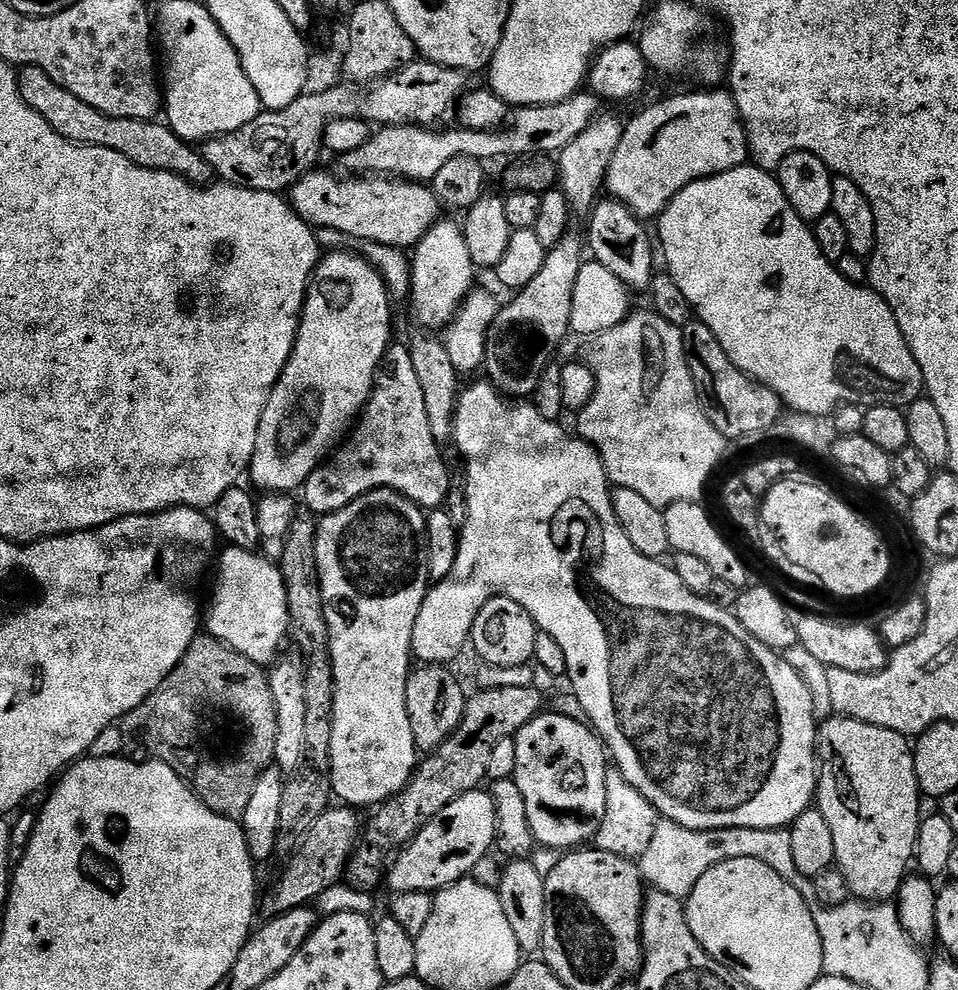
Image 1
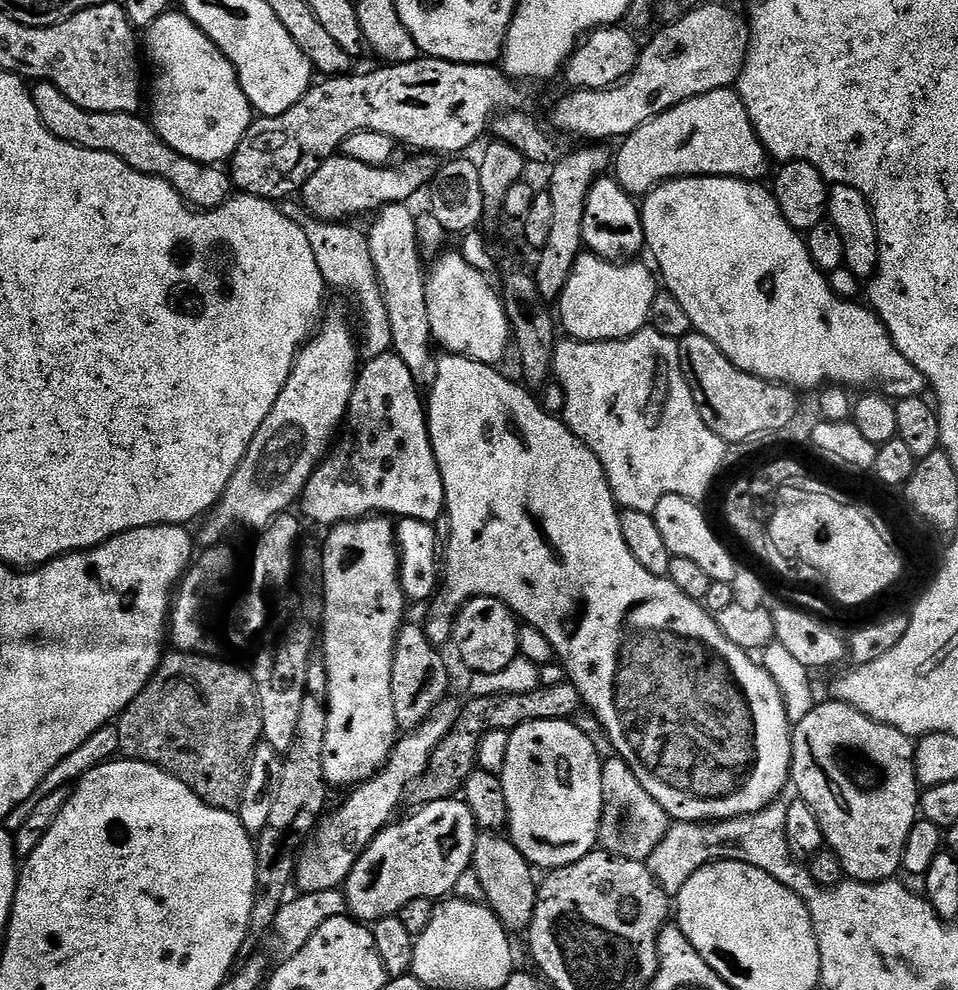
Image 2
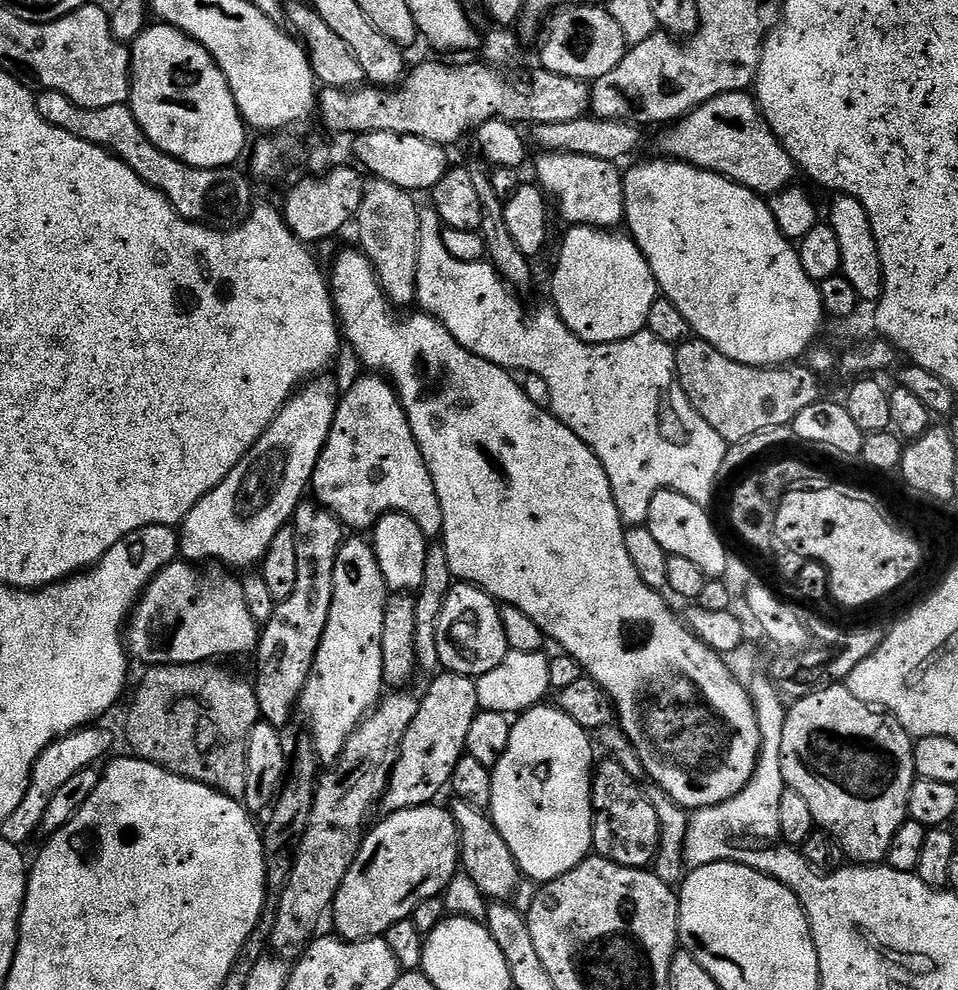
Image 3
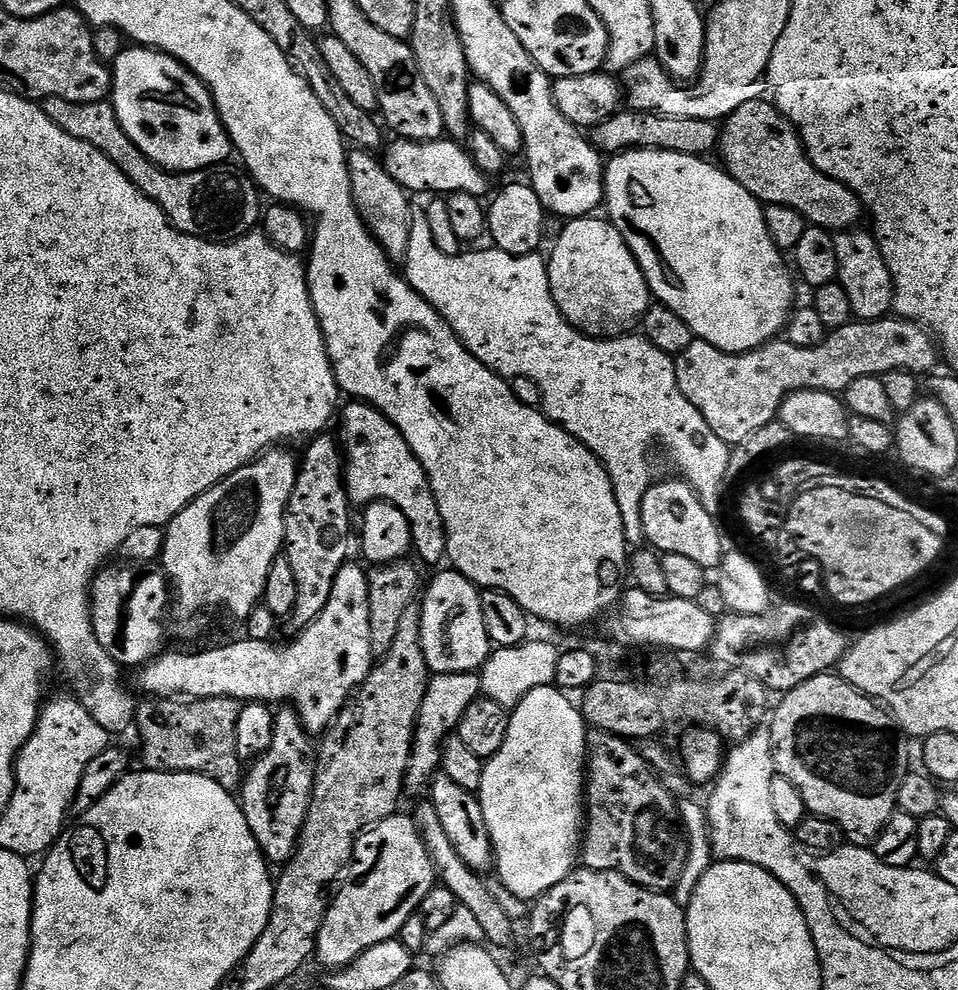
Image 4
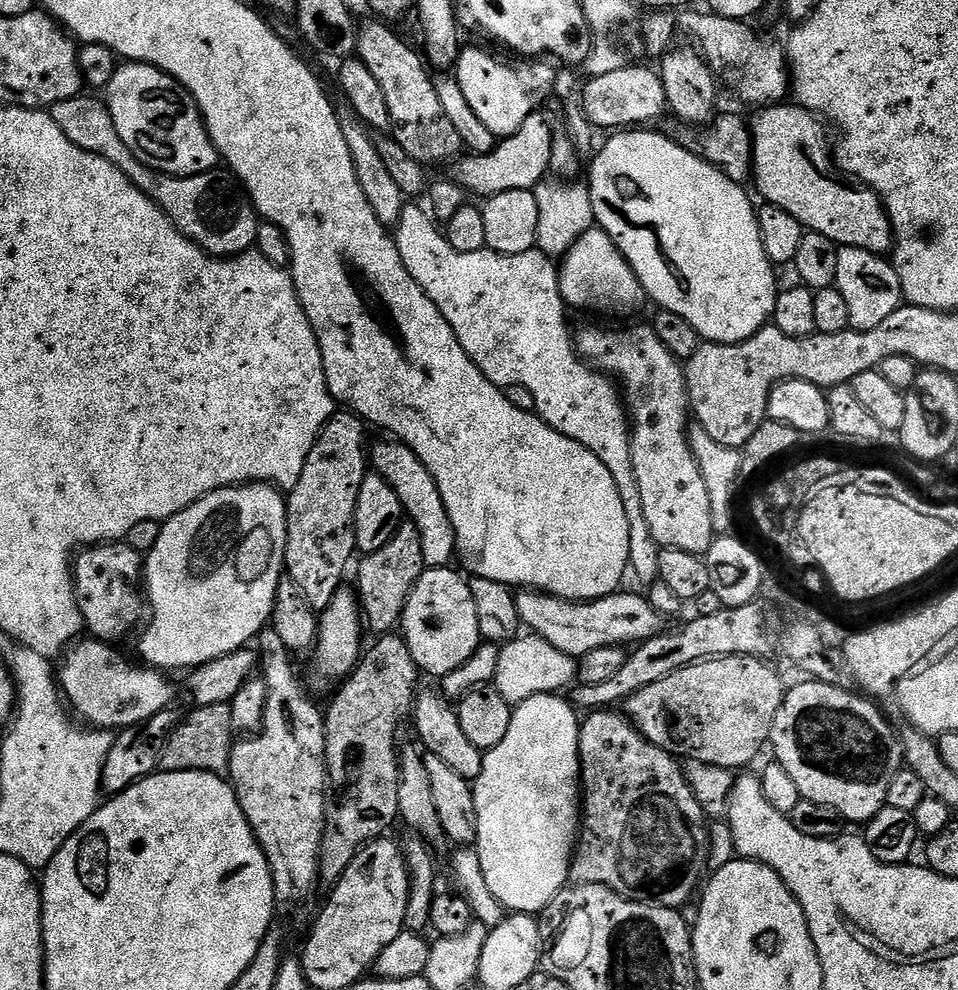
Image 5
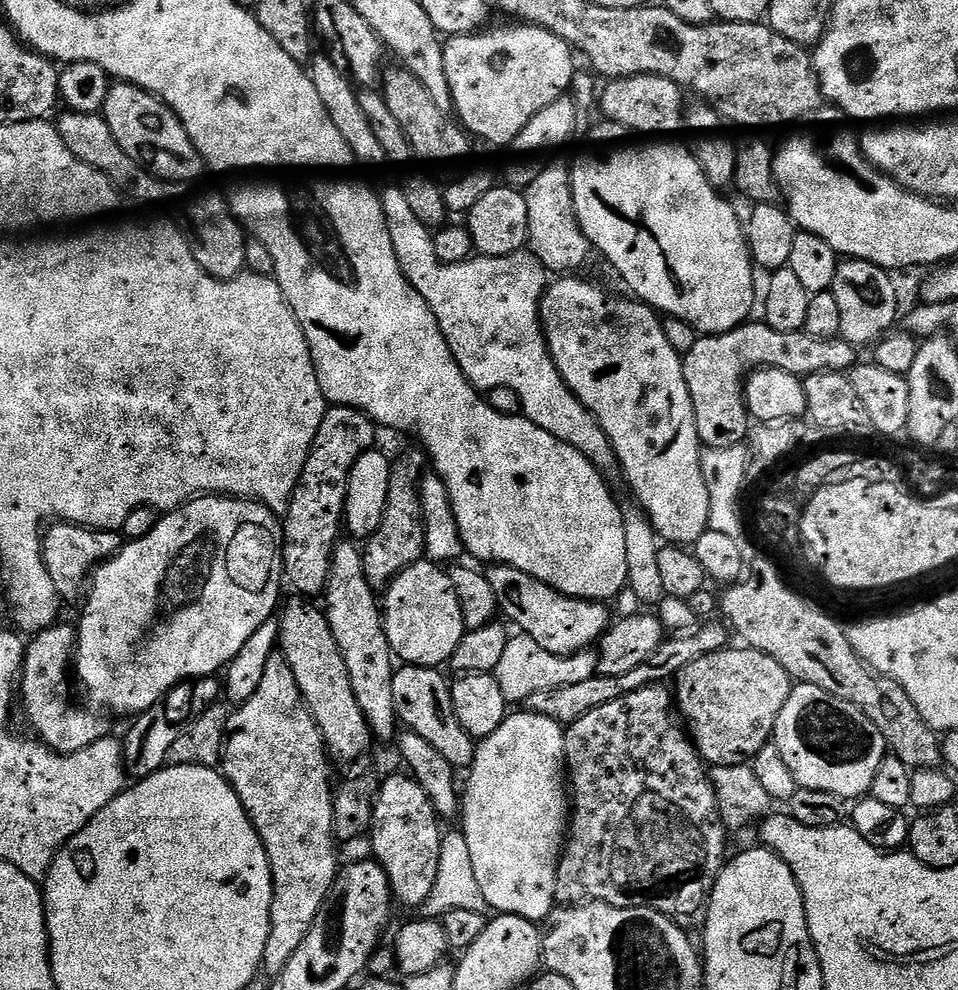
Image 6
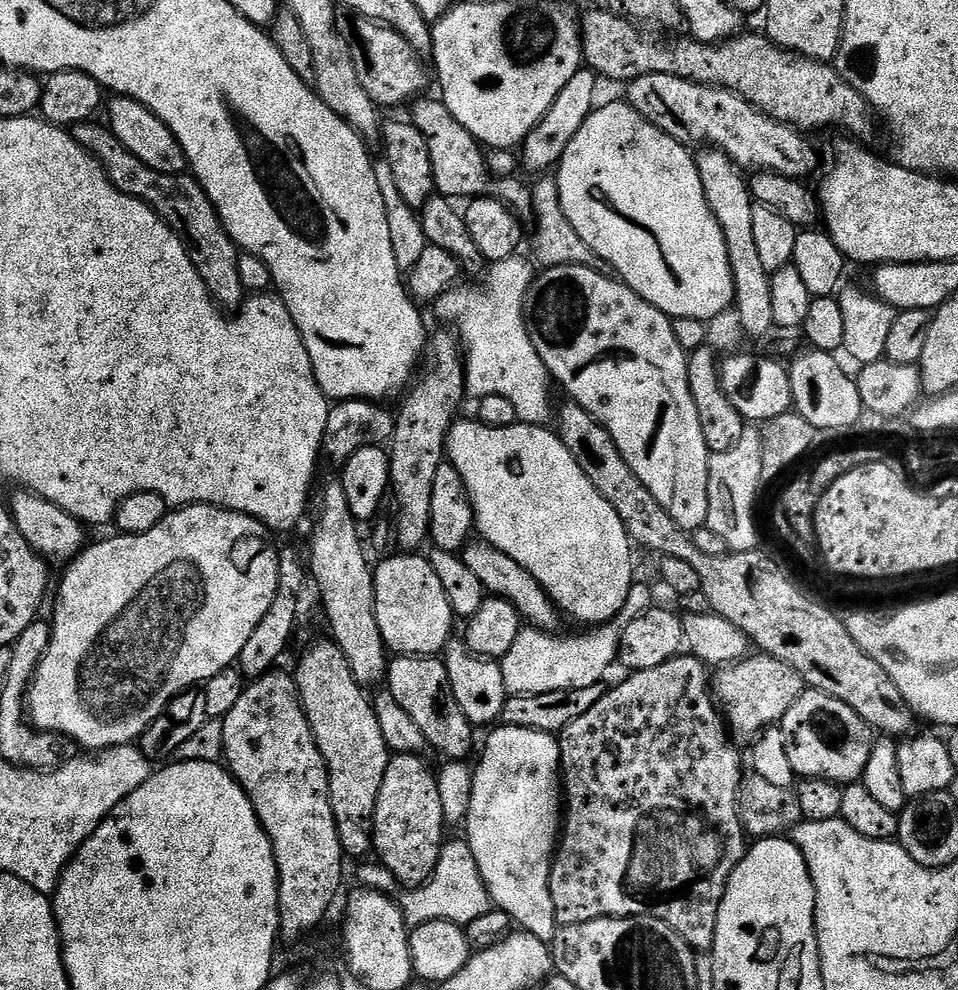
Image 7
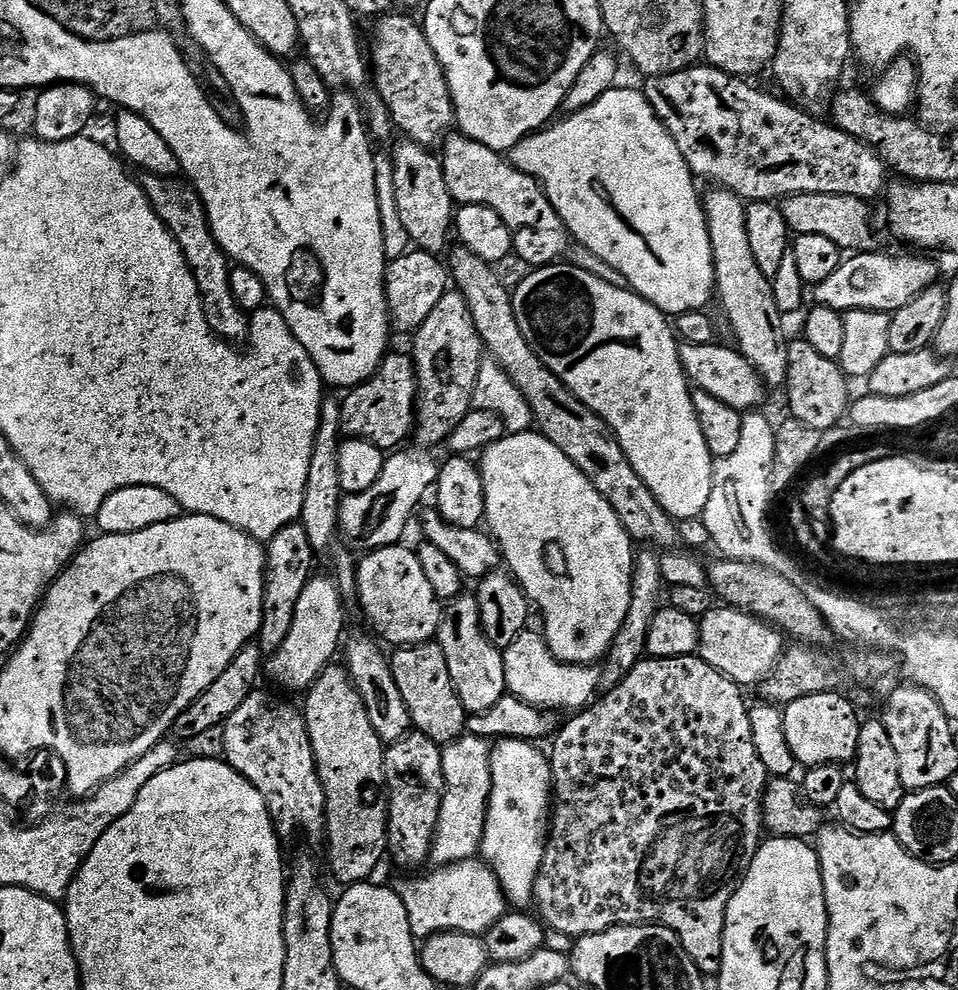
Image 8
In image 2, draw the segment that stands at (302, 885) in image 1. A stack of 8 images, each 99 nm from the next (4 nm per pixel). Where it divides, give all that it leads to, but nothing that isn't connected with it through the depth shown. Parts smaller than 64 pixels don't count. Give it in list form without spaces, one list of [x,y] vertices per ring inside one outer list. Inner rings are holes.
[[[445,698],[435,712],[429,716],[426,722],[422,722],[422,726],[418,726],[413,732],[404,732],[397,739],[396,745],[392,747],[392,756],[384,764],[376,775],[371,776],[365,784],[357,784],[347,793],[348,801],[337,810],[336,813],[325,815],[320,823],[316,826],[316,831],[312,833],[310,839],[305,843],[297,861],[296,861],[296,877],[294,879],[294,888],[300,894],[315,894],[318,891],[336,890],[347,881],[348,875],[354,870],[356,858],[367,848],[369,842],[383,830],[393,823],[396,811],[400,808],[400,803],[404,800],[404,795],[409,795],[410,789],[415,785],[417,780],[424,777],[425,770],[428,769],[430,758],[434,754],[434,750],[442,742],[442,738],[446,738],[446,734],[454,726],[456,717],[459,716],[461,705],[455,704],[452,698]]]

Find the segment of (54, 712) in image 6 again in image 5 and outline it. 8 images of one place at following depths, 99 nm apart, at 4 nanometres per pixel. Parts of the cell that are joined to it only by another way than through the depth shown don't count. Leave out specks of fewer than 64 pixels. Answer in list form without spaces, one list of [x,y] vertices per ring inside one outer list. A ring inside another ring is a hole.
[[[84,639],[67,645],[64,661],[60,666],[58,664],[58,685],[67,707],[77,717],[80,715],[79,719],[85,725],[96,729],[123,730],[171,709],[176,688],[164,677],[167,675],[161,669],[131,664],[105,641]]]

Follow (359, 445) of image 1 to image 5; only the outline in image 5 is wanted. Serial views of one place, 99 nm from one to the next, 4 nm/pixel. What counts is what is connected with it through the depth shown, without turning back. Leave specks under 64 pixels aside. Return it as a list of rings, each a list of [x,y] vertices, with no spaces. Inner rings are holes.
[[[384,438],[381,444],[371,445],[370,464],[375,475],[381,476],[398,494],[400,505],[404,507],[407,519],[418,530],[422,538],[422,558],[430,568],[446,568],[453,563],[457,555],[454,522],[450,522],[450,514],[446,514],[446,505],[442,503],[442,494],[438,494],[438,486],[434,478],[430,478],[430,470],[422,466],[422,462],[405,444],[392,438]]]

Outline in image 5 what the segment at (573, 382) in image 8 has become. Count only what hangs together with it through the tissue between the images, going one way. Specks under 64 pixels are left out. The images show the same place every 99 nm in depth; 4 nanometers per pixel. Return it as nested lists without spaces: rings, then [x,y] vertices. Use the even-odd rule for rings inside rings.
[[[647,323],[636,324],[633,328],[616,328],[613,332],[608,328],[580,328],[577,332],[575,329],[574,347],[581,360],[596,371],[605,373],[617,381],[624,380],[622,399],[627,411],[631,413],[628,441],[632,459],[632,478],[640,491],[642,515],[646,518],[646,526],[653,544],[660,548],[686,550],[697,554],[707,553],[714,539],[712,507],[706,482],[700,473],[696,456],[692,453],[692,446],[688,443],[690,405],[681,361],[675,360],[670,350],[666,350],[666,346],[658,342],[658,334],[654,334],[654,330]]]

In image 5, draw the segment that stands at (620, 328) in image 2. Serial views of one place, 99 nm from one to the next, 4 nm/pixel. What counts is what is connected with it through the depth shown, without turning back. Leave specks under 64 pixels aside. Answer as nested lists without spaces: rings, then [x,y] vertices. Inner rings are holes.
[[[598,226],[583,233],[563,256],[560,267],[560,293],[567,307],[624,314],[643,301],[643,288],[615,242]]]

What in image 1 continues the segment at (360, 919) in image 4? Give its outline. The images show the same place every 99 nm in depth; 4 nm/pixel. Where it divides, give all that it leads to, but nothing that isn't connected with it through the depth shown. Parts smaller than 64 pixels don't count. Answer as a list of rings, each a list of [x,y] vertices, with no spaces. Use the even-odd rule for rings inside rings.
[[[484,790],[462,794],[462,798],[446,805],[405,848],[395,853],[386,873],[387,887],[392,887],[393,893],[430,892],[435,894],[441,888],[448,888],[451,884],[457,884],[459,880],[465,879],[471,873],[474,864],[493,851],[495,839],[496,804],[493,803],[491,795]]]

